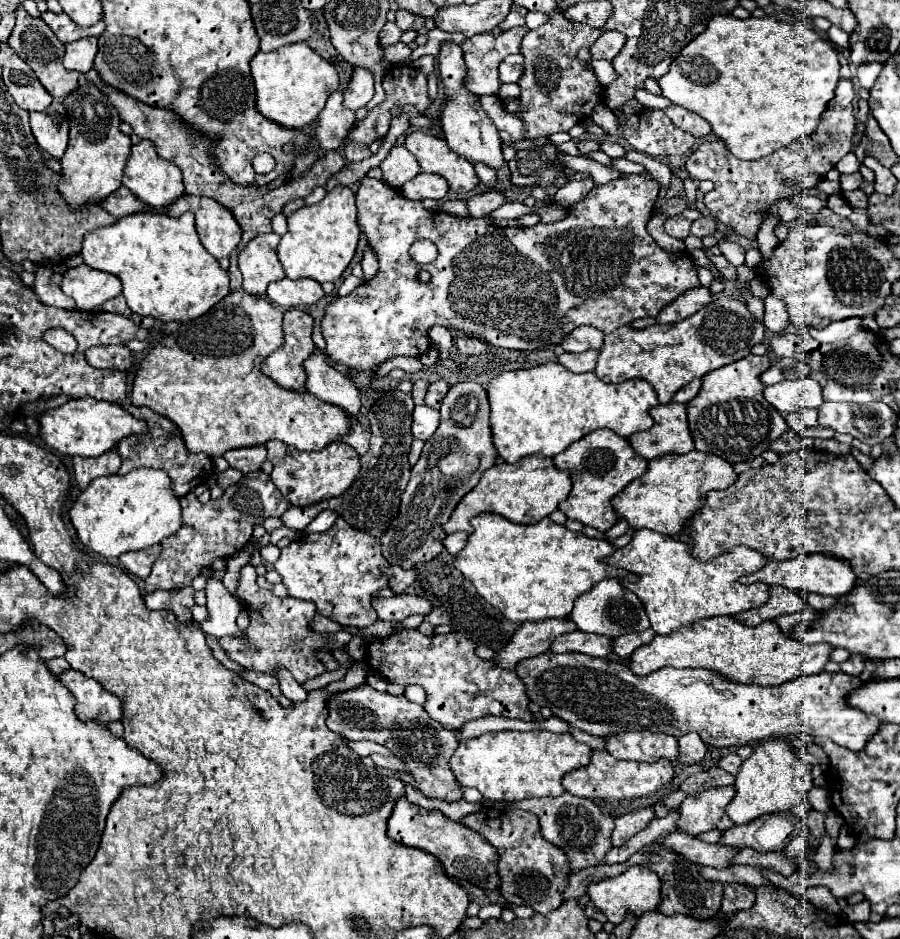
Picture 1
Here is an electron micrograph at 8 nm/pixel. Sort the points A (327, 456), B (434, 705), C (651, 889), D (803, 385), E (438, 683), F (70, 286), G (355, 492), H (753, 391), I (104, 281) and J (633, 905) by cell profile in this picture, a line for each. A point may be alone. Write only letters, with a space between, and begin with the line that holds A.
A
B E
C J
D
F I
G
H

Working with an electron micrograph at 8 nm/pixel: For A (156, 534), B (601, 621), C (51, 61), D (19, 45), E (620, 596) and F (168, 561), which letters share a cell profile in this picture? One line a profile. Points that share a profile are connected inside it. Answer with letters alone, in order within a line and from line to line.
A
B E
C D
F

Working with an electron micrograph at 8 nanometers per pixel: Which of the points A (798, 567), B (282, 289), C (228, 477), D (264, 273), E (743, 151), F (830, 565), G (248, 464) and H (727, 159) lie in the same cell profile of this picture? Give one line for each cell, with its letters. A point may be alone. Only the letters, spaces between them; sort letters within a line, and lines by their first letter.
A F
B
C
D
E
G
H

